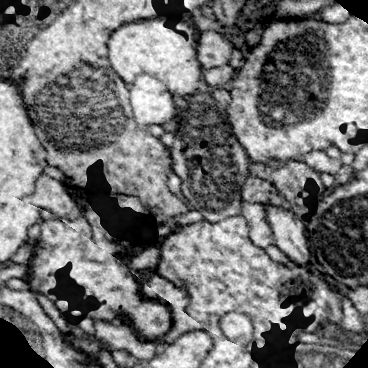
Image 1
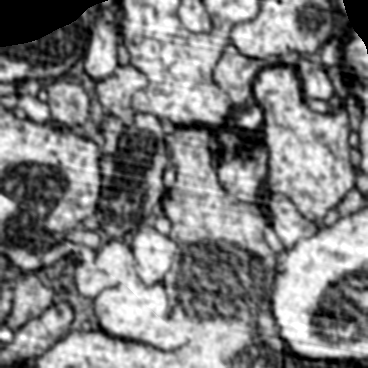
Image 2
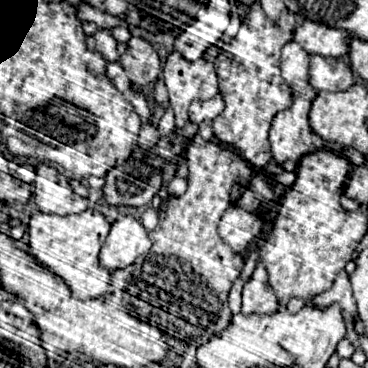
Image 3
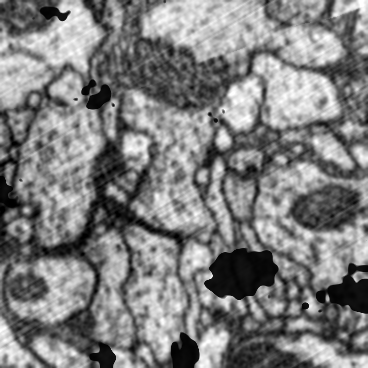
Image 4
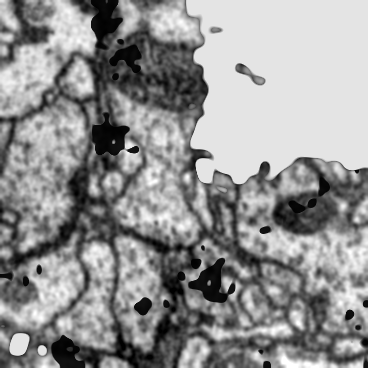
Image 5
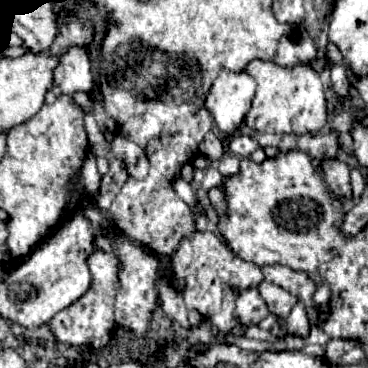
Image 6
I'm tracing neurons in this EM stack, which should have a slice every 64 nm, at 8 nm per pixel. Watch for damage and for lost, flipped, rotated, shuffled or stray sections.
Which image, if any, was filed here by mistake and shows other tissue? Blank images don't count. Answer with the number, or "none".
none

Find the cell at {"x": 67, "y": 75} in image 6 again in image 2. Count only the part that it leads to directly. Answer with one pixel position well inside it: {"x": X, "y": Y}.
{"x": 288, "y": 225}

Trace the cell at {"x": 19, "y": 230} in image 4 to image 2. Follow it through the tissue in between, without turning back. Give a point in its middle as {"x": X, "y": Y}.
{"x": 315, "y": 84}

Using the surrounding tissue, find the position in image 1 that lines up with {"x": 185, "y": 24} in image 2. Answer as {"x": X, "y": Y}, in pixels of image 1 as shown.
{"x": 240, "y": 315}

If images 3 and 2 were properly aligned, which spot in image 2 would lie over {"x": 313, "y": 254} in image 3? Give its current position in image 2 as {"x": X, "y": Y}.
{"x": 318, "y": 162}

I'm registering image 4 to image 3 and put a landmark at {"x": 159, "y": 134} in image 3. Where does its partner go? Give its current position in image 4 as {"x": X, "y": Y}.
{"x": 235, "y": 223}

